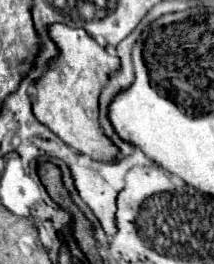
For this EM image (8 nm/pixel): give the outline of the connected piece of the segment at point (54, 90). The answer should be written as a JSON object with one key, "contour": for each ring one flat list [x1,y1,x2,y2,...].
{"contour":[[50,24,48,34,56,44,58,54,48,62,48,70,36,82,36,102,32,104,34,116,76,152,98,162,114,160,116,146,102,134,98,124,98,94,110,72,118,70,118,56,108,54,84,28]]}

